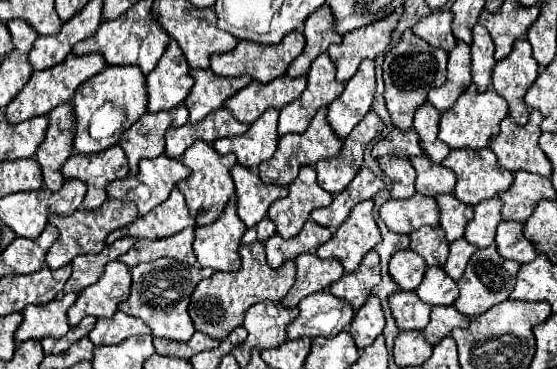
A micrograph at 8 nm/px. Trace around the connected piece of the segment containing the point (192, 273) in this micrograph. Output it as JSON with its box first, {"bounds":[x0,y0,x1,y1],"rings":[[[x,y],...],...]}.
{"bounds":[119,258,213,342],"rings":[[[159,258],[149,264],[139,264],[131,268],[131,276],[133,276],[131,296],[119,306],[119,310],[129,316],[141,318],[153,330],[153,336],[187,342],[195,332],[193,322],[187,312],[189,298],[197,282],[201,282],[203,278],[209,278],[211,274],[213,274],[213,268],[201,268],[199,264],[187,266],[171,258]]]}

